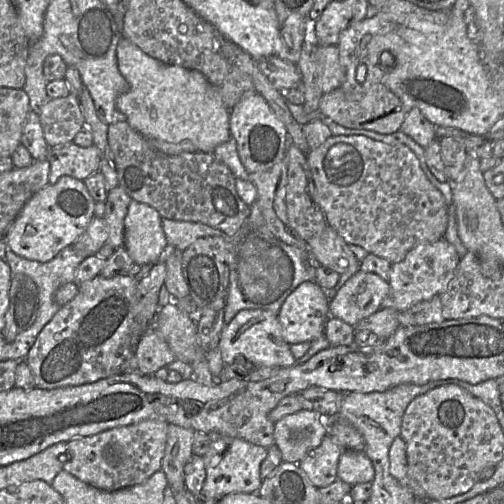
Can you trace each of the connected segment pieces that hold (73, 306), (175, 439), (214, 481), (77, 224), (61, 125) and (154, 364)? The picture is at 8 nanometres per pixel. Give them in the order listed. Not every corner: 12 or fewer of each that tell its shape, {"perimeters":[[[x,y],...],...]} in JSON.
{"perimeters":[[[97,275],[39,333],[36,387],[123,372],[138,280]],[[169,424],[161,469],[186,490],[195,431]],[[218,433],[202,493],[257,493],[268,448]],[[62,176],[28,200],[5,236],[48,262],[87,229],[95,201]],[[73,94],[49,99],[40,124],[49,149],[73,142],[85,120]],[[149,327],[137,344],[138,373],[151,376],[175,356]]]}

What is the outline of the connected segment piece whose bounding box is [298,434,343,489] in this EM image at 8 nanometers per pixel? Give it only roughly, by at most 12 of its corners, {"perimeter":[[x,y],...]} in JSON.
{"perimeter":[[326,434],[298,465],[314,486],[338,479],[342,447]]}

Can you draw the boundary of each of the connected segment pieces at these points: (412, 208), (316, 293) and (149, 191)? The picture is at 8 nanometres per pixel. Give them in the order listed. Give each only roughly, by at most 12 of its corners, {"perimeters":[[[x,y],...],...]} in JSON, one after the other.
{"perimeters":[[[406,145],[306,158],[327,225],[394,264],[448,204]],[[301,283],[278,313],[289,345],[311,343],[330,318],[328,293]],[[108,125],[118,186],[233,237],[250,215],[214,153],[168,155]]]}

